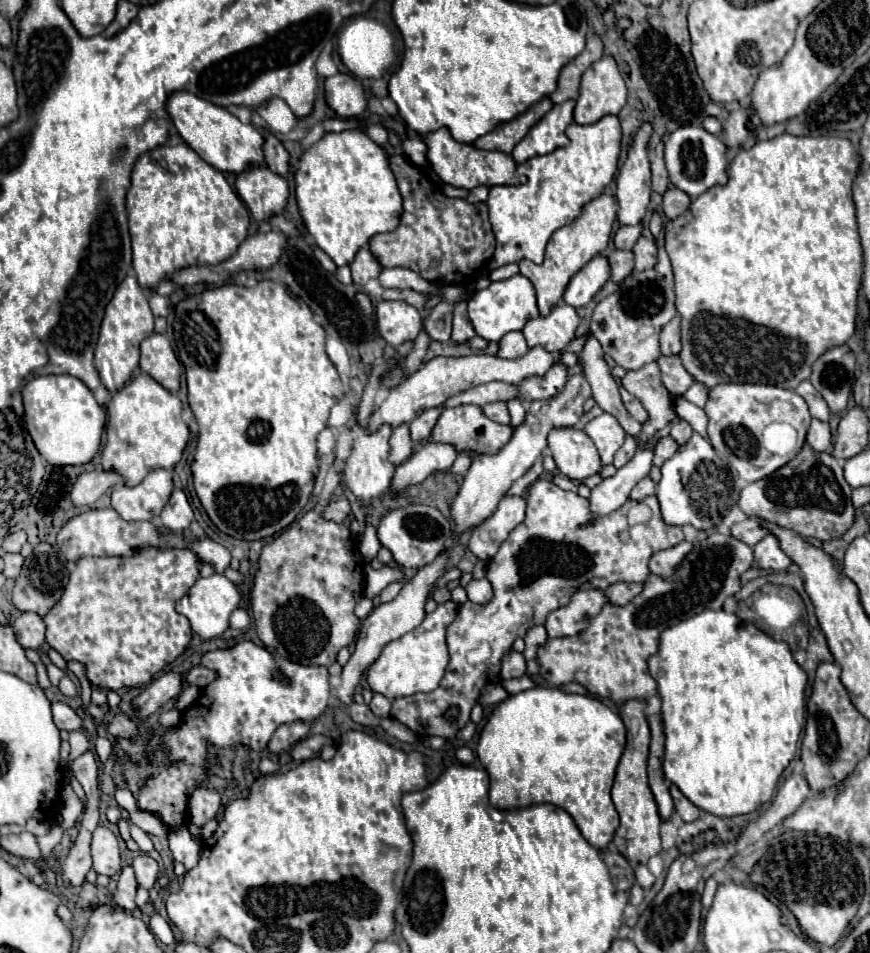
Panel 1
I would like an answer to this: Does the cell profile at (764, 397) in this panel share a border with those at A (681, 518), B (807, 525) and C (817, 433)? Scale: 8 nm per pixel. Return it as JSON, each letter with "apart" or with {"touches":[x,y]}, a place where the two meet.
{"A":{"touches":[717,453]},"B":{"touches":[773,472]},"C":{"touches":[807,430]}}

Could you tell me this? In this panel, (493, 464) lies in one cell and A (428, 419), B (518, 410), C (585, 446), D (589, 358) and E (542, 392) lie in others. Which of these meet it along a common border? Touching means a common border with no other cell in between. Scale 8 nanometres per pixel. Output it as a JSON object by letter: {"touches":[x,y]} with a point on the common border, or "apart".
{"A":"apart","B":{"touches":[521,420]},"C":{"touches":[551,429]},"D":{"touches":[588,383]},"E":{"touches":[550,397]}}

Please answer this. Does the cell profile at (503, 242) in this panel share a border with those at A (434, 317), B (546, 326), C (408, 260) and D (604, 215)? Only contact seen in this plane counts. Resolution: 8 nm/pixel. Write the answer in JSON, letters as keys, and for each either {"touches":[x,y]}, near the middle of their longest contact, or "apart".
{"A":"apart","B":"apart","C":{"touches":[493,235]},"D":{"touches":[558,229]}}

